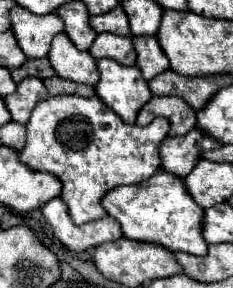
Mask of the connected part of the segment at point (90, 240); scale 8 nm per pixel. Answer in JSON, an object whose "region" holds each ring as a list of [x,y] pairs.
{"region":[[[60,197],[48,201],[42,207],[42,213],[44,213],[46,221],[50,223],[54,235],[70,251],[86,251],[88,247],[96,247],[106,241],[116,241],[122,237],[120,225],[114,223],[114,219],[110,219],[110,215],[104,219],[98,219],[98,221],[92,221],[88,225],[74,225],[74,221],[68,215],[68,207]]]}

